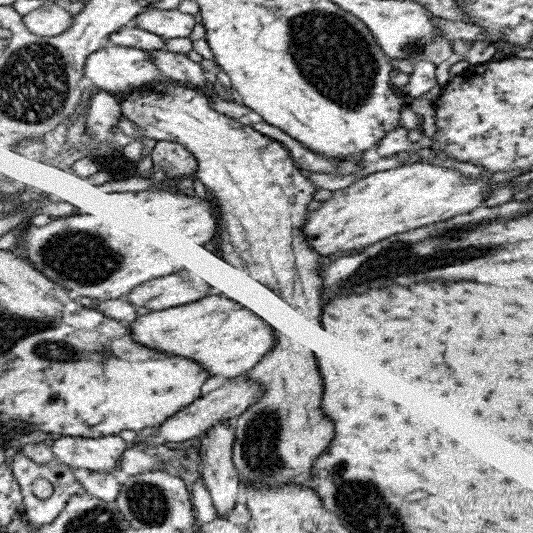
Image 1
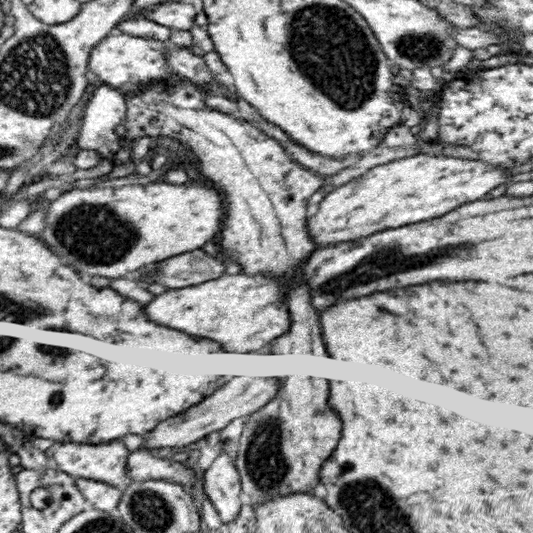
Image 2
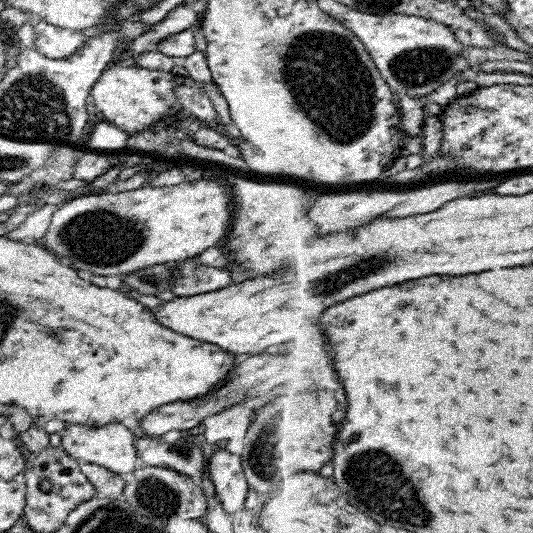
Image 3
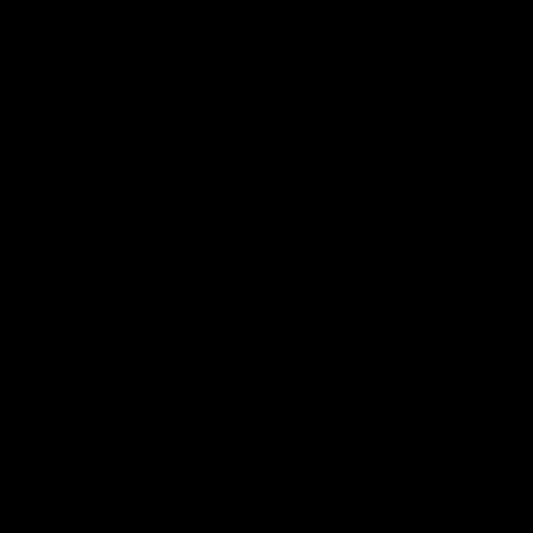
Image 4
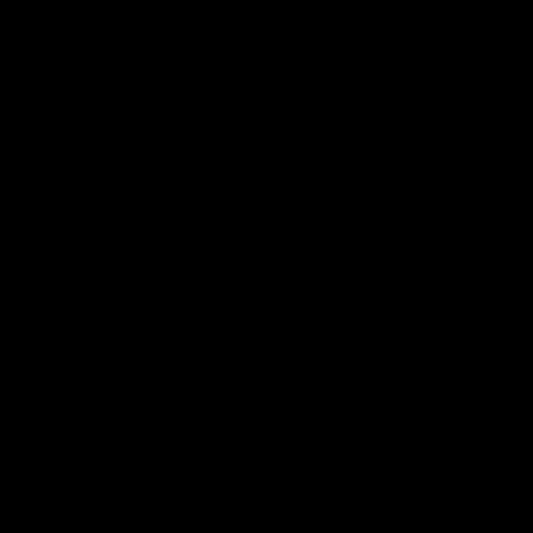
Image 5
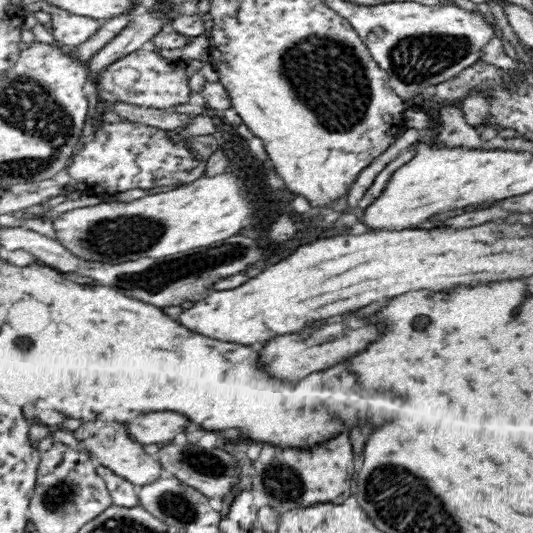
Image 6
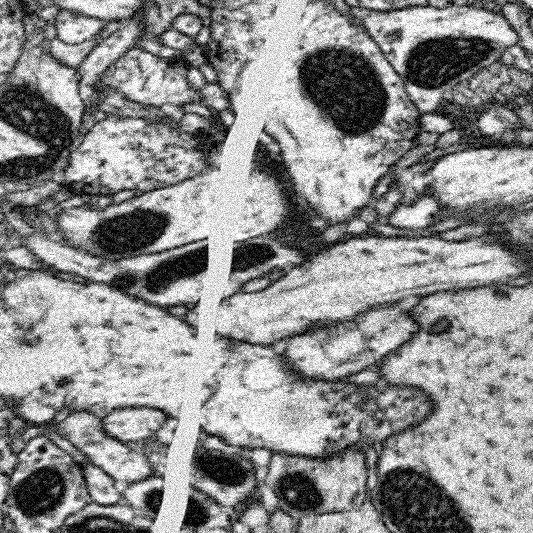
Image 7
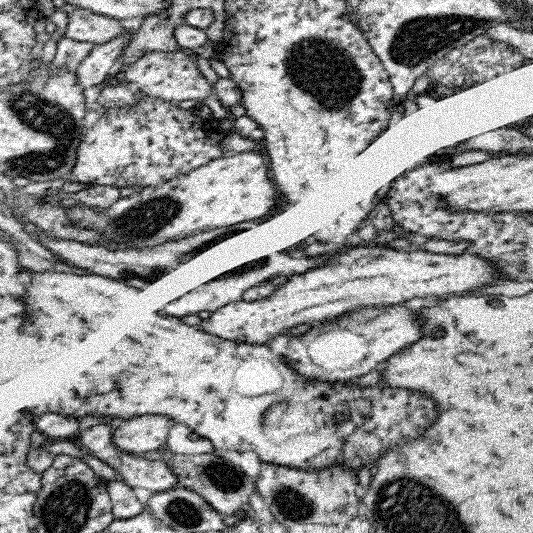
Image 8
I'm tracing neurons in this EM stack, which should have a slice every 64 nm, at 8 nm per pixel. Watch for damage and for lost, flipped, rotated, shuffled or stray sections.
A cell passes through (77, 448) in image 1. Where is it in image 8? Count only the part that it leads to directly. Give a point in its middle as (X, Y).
(137, 473)

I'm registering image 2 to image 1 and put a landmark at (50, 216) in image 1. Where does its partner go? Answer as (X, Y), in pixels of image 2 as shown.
(59, 191)

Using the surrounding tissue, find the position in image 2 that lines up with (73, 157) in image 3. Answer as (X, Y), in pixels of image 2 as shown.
(75, 149)

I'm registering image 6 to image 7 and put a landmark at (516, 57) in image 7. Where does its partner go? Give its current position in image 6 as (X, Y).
(500, 54)

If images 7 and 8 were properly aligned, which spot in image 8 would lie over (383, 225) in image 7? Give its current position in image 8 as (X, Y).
(377, 235)

